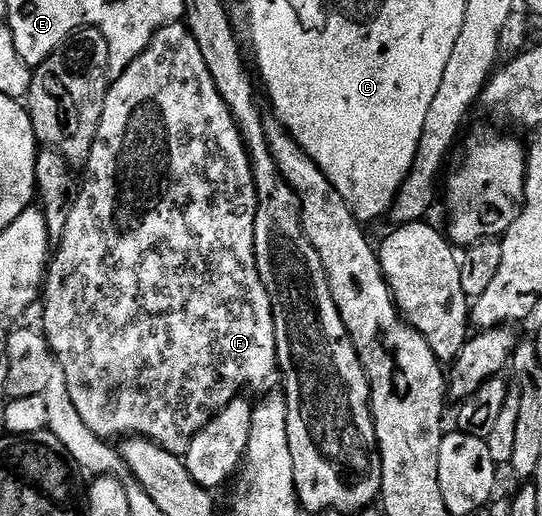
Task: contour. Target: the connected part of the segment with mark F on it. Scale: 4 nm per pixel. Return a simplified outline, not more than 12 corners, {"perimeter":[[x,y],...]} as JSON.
{"perimeter":[[184,23],[110,83],[43,289],[99,439],[279,372],[249,149]]}

